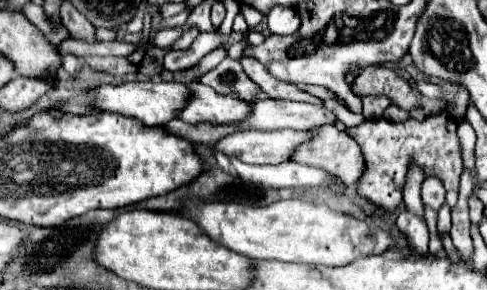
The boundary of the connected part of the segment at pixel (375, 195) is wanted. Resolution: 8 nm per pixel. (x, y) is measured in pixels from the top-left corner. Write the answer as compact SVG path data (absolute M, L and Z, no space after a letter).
M448 112L428 116L424 122L418 122L414 118L408 118L406 122L374 118L348 128L348 132L360 144L366 158L366 170L358 182L358 194L366 196L370 202L386 210L394 210L402 202L402 186L410 162L420 164L426 176L440 176L446 190L458 190L458 180L462 174L460 142L456 136L456 122Z

